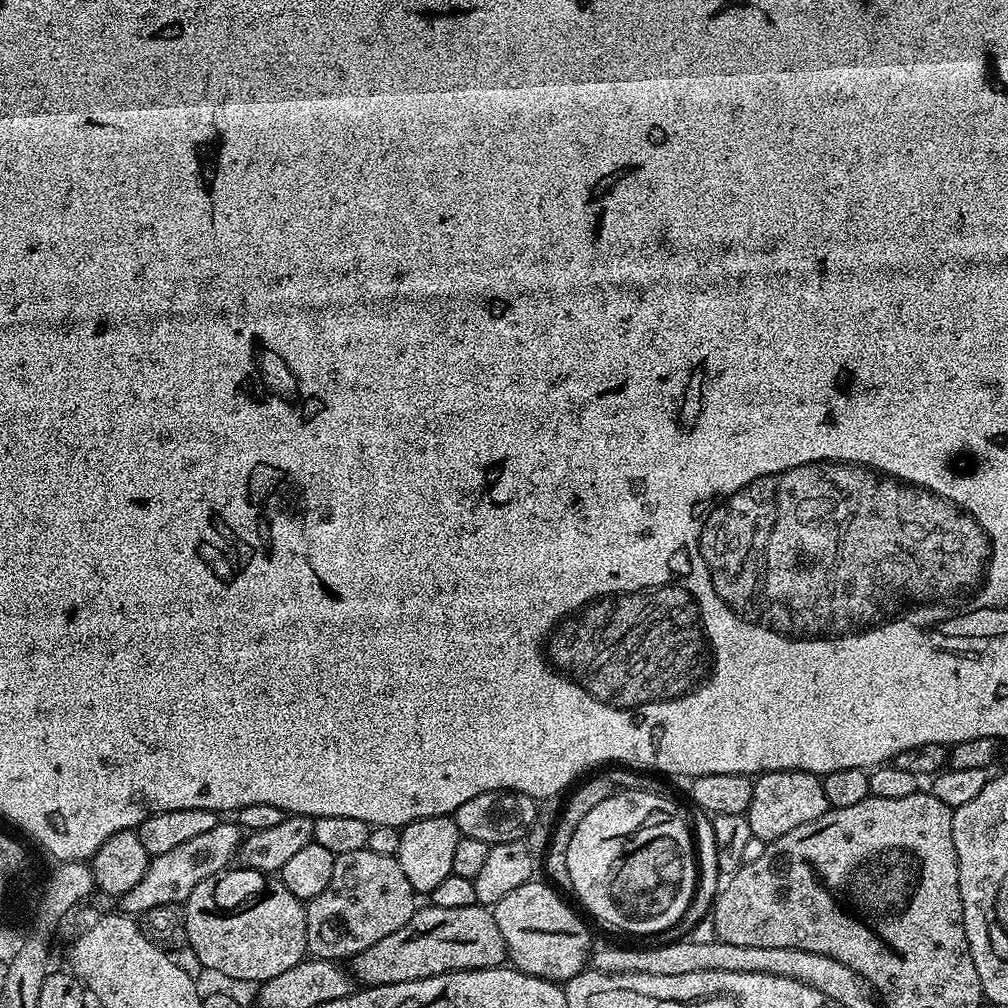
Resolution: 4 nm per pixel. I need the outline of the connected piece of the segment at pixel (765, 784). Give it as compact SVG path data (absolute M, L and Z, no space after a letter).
M778 770L759 773L753 779L746 815L753 836L771 842L782 838L782 834L790 834L790 830L798 830L798 826L806 826L822 818L828 810L824 781L815 772Z

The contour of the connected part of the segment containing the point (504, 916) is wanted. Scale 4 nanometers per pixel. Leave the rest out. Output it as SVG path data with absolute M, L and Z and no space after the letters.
M533 878L527 884L518 886L518 890L510 890L510 894L502 898L502 902L494 905L491 914L498 922L498 930L502 930L502 938L508 947L508 960L511 967L519 972L530 974L534 978L567 982L589 967L590 953L593 951L594 943L592 944L592 936L584 925L585 917L575 907L572 909L551 883L539 884L538 880Z

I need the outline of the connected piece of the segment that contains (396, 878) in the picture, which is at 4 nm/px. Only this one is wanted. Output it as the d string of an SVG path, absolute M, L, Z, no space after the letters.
M366 847L336 857L330 886L306 904L307 955L317 960L351 961L360 952L370 950L374 942L382 942L382 938L406 926L418 907L416 900L418 893L402 874L395 856L374 854Z

